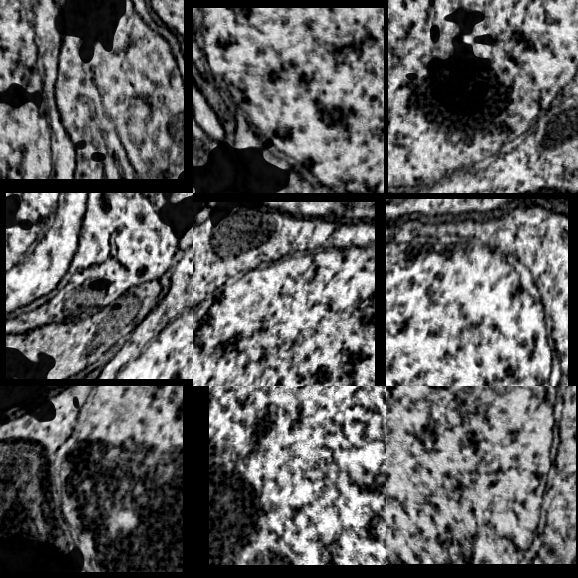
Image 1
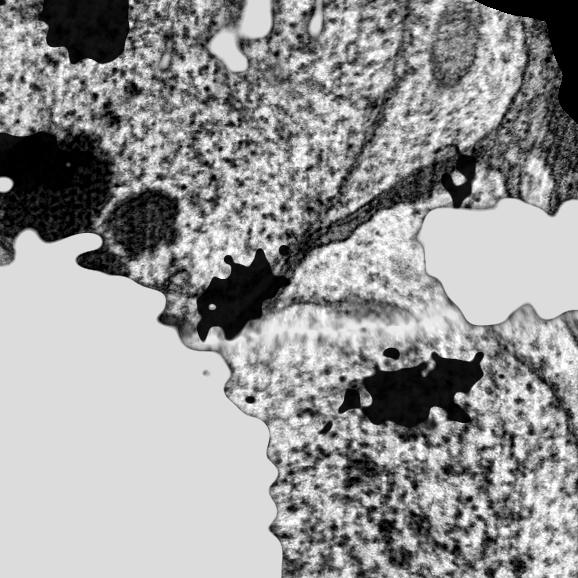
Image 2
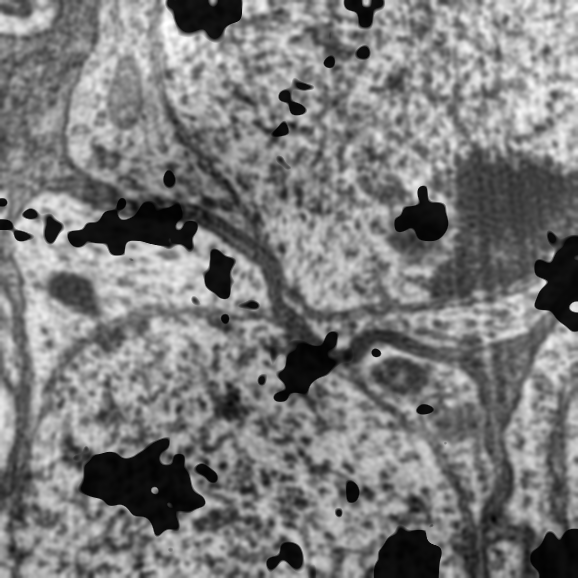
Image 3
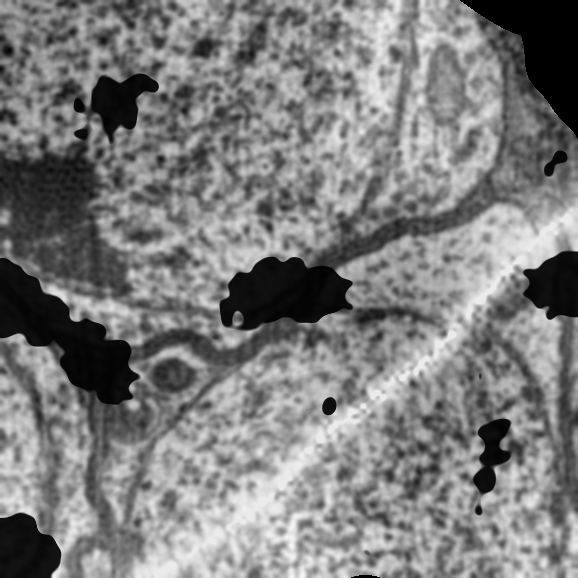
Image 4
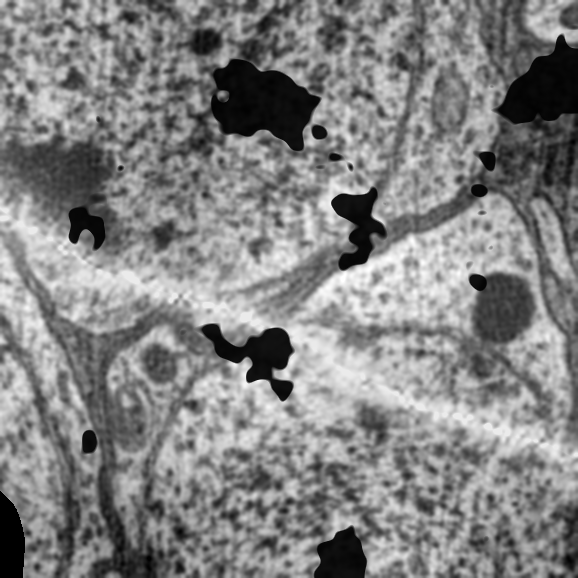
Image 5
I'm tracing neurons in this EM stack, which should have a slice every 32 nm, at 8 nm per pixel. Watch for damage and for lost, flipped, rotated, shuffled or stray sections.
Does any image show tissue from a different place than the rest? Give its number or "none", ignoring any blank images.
1

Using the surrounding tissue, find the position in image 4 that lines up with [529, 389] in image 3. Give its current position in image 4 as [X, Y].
[64, 391]

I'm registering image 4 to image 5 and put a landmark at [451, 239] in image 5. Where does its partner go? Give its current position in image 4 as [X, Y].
[454, 248]

